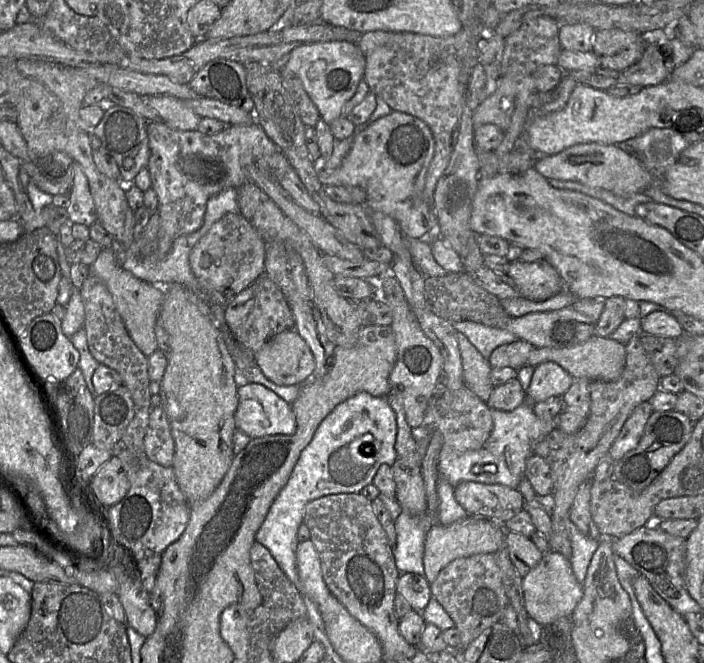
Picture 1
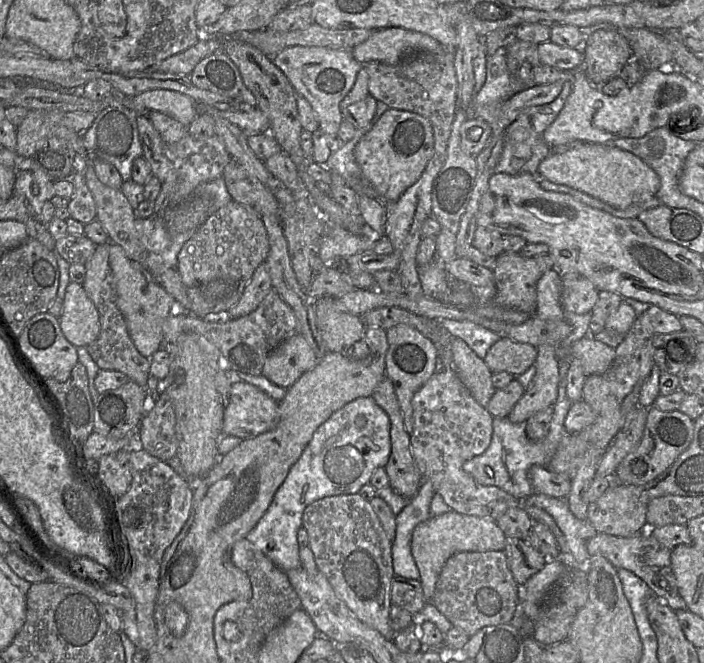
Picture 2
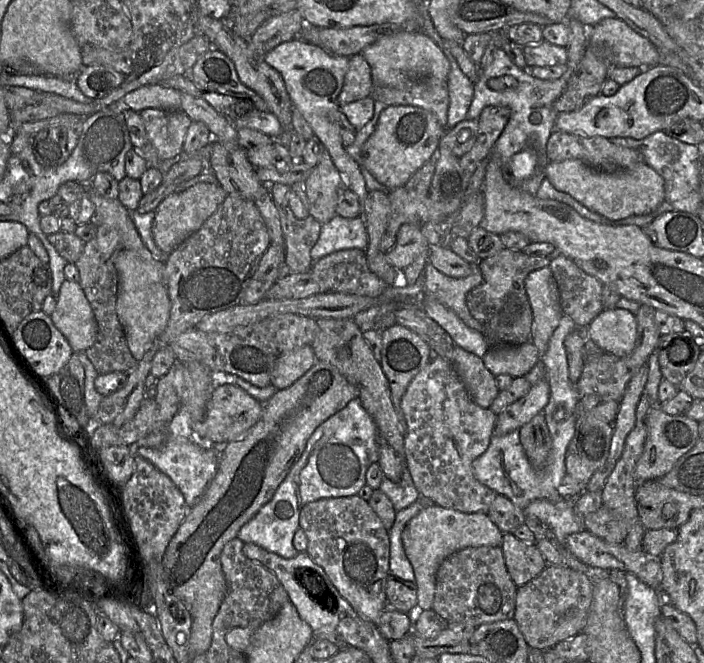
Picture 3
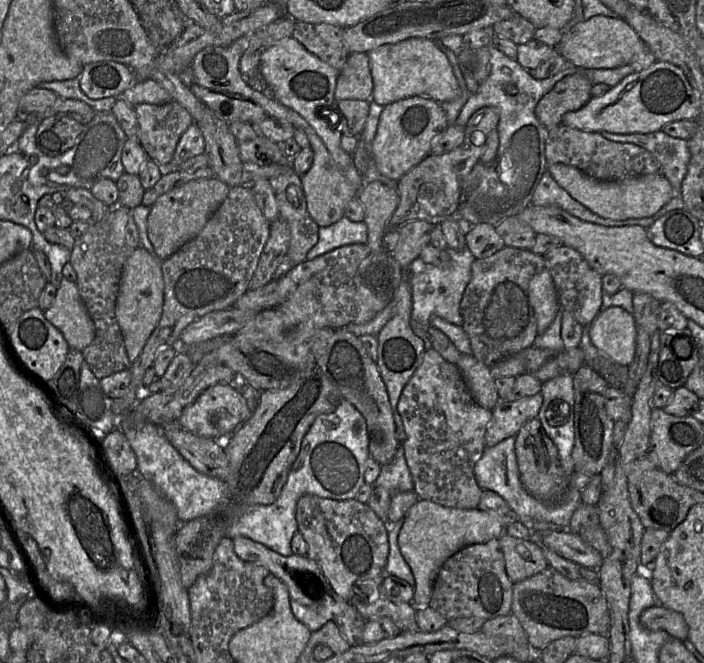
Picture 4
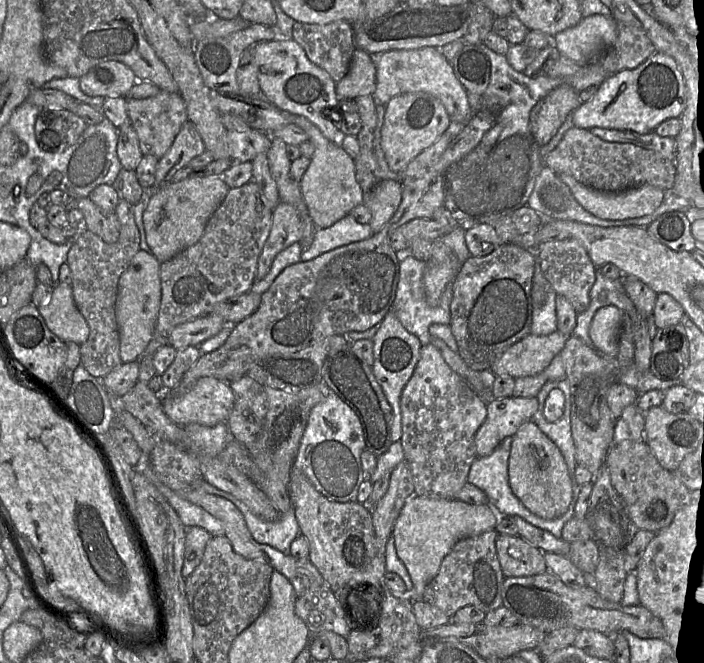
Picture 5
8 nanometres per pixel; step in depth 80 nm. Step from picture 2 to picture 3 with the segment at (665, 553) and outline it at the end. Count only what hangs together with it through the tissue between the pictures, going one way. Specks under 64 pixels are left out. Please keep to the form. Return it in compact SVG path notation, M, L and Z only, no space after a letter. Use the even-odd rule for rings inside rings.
M585 530L582 532L578 532L578 533L569 535L566 539L566 548L578 560L580 560L582 563L589 566L594 573L606 572L609 570L622 570L624 572L630 572L634 574L642 582L652 587L656 591L658 591L660 595L663 597L663 603L666 601L661 591L661 584L662 584L662 579L663 579L663 573L662 573L662 567L661 567L661 556L654 556L654 555L651 555L645 552L642 549L642 546L640 549L636 551L631 551L627 549L624 544L616 544L616 545L610 544L604 541L603 539Z

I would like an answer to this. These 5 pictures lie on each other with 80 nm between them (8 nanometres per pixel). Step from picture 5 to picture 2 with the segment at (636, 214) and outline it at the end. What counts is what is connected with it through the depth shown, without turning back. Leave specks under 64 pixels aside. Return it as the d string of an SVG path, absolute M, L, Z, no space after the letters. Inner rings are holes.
M580 143L565 152L552 152L539 164L538 176L584 192L616 209L655 197L660 188L660 178L651 167L612 144Z

